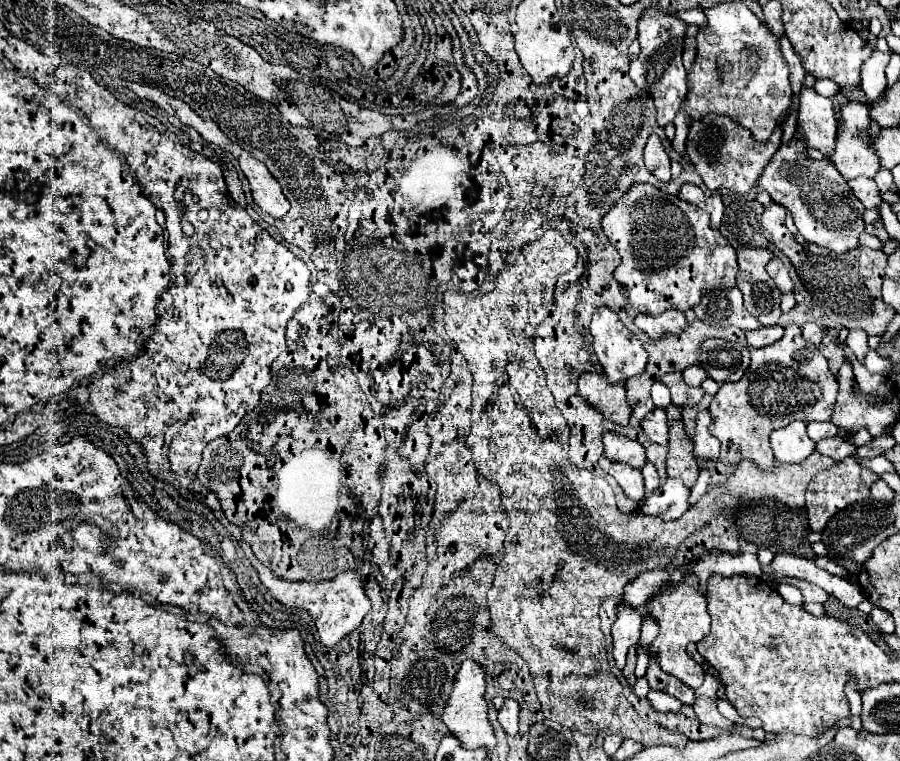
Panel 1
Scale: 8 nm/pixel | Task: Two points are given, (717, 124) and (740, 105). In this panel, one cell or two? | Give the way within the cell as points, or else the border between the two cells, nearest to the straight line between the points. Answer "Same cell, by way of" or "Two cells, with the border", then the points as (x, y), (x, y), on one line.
Two cells, with the border (699, 119), (712, 112), (720, 113), (731, 116), (735, 123), (741, 124), (741, 127), (744, 128)

